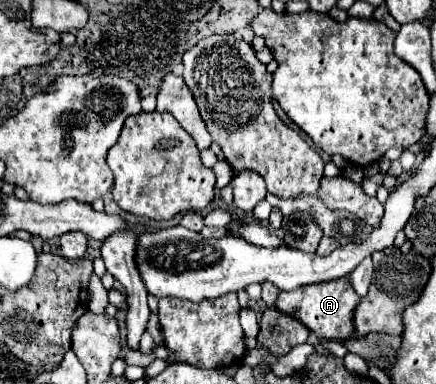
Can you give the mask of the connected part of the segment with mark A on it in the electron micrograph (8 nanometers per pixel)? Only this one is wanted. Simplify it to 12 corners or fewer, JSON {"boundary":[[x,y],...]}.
{"boundary":[[346,277],[282,291],[274,303],[318,339],[354,335]]}

